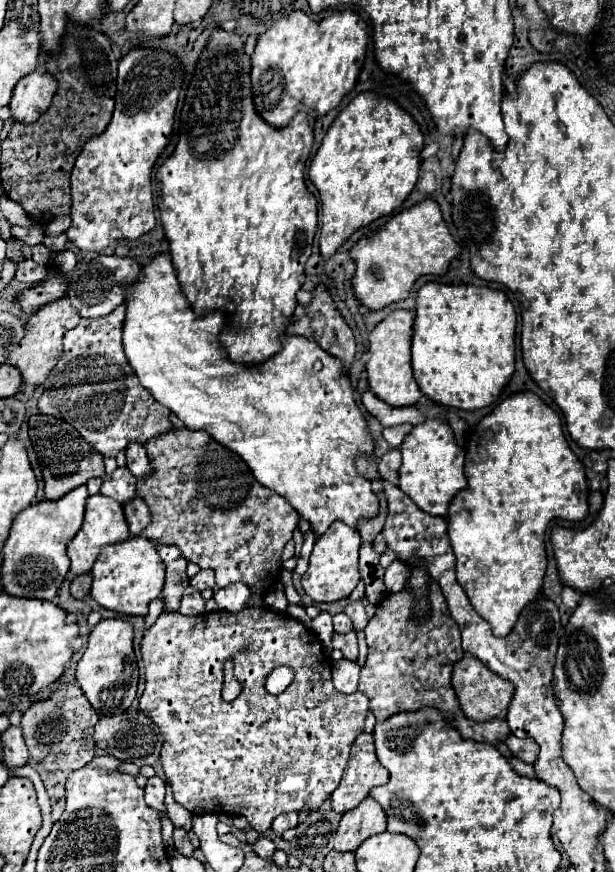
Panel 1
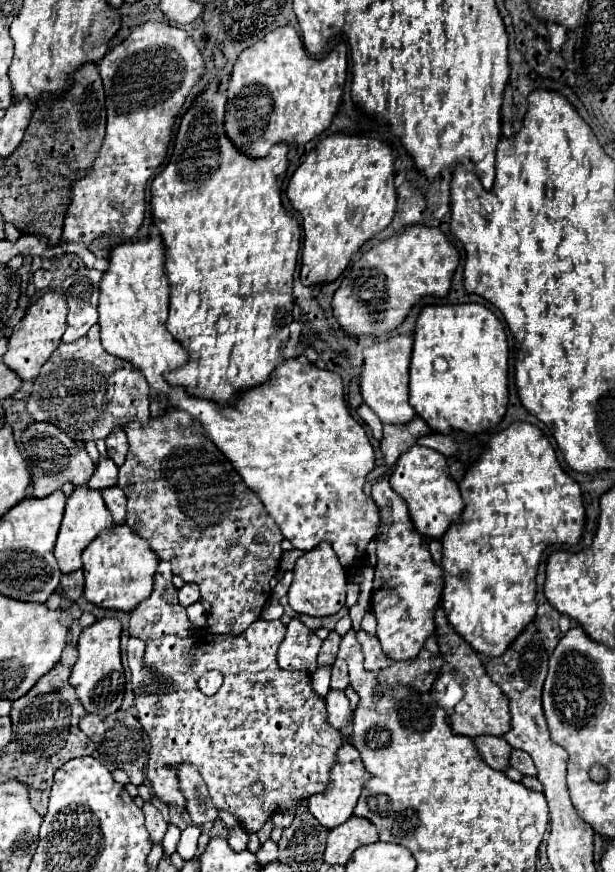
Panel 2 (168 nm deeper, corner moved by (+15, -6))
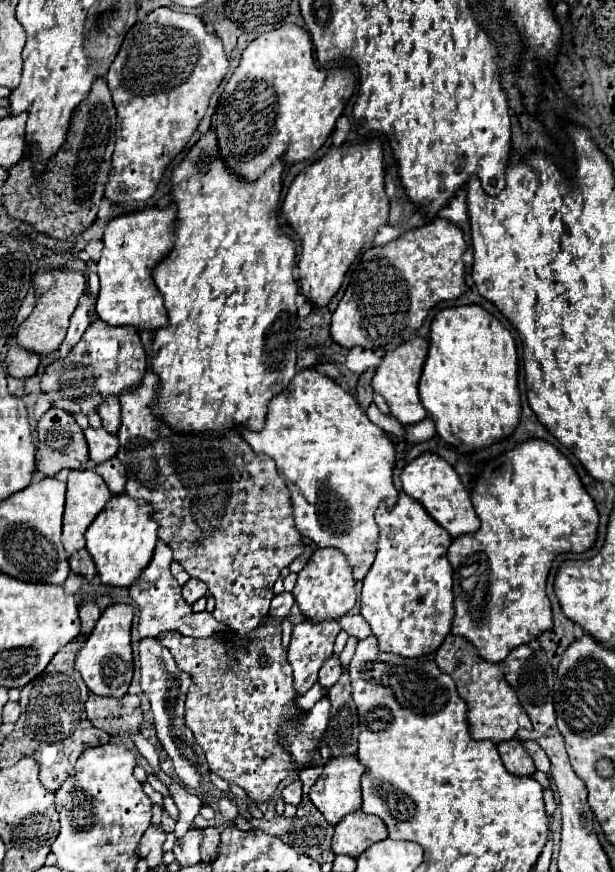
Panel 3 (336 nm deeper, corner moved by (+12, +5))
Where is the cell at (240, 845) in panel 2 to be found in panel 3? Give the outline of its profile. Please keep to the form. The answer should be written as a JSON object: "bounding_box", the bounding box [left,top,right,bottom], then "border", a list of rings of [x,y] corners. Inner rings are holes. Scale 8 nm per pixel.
{"bounding_box":[218,796,238,820],"border":[[[220,796],[218,800],[218,808],[220,808],[220,814],[226,818],[226,820],[234,820],[238,816],[238,808],[236,808],[236,802],[228,796]]]}

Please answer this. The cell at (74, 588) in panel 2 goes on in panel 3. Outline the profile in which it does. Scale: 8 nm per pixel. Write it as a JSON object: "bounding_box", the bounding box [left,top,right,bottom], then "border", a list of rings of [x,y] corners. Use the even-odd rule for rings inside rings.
{"bounding_box":[70,550,96,580],"border":[[[80,550],[80,552],[72,554],[70,556],[70,568],[74,574],[84,576],[86,580],[92,580],[96,576],[96,566],[94,566],[94,560],[88,554],[88,550]]]}

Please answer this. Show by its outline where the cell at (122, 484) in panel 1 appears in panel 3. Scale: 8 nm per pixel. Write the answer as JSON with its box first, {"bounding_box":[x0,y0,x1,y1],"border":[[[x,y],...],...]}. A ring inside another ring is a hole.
{"bounding_box":[84,428,118,464],"border":[[[84,428],[84,436],[88,440],[88,448],[90,448],[90,460],[94,464],[106,462],[110,458],[116,456],[118,450],[118,438],[114,434],[106,434],[104,428]]]}

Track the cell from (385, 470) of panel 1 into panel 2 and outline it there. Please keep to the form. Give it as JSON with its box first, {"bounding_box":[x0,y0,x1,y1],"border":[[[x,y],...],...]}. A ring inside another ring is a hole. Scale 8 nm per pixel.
{"bounding_box":[371,475,443,661],"border":[[[385,475],[375,479],[371,495],[381,513],[371,609],[377,617],[377,637],[385,655],[395,661],[403,661],[417,657],[421,645],[435,629],[433,609],[441,597],[443,571],[433,563],[427,543],[423,543],[419,533],[413,529],[405,501],[397,497]]]}

